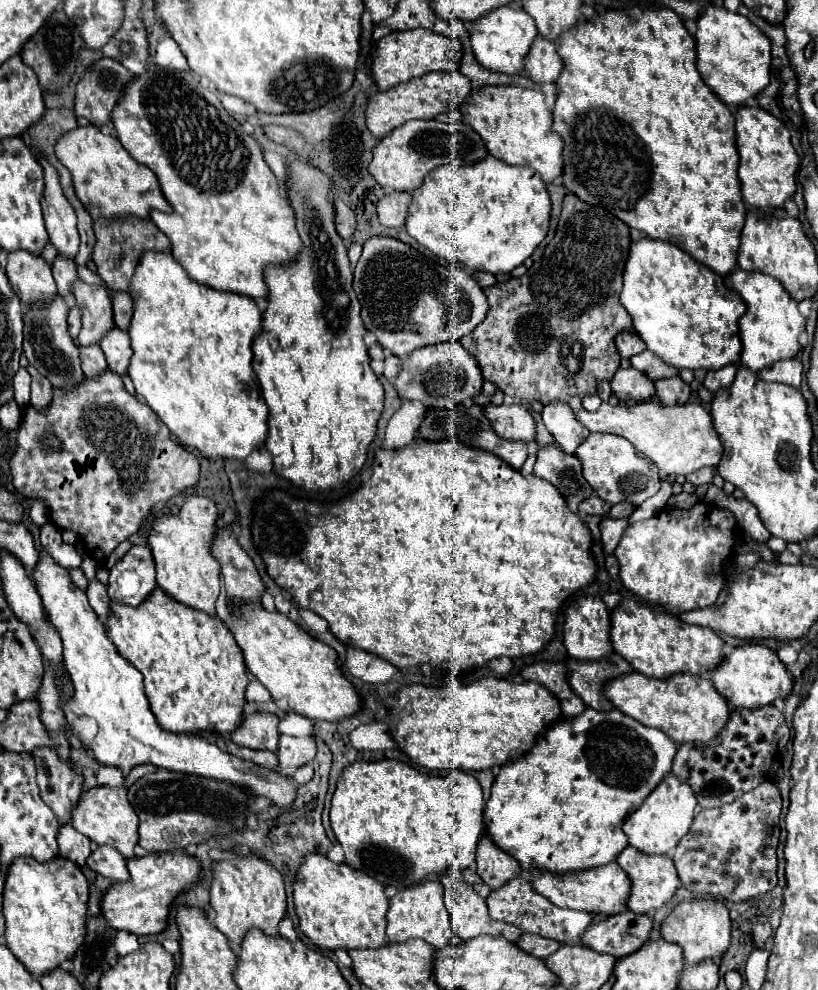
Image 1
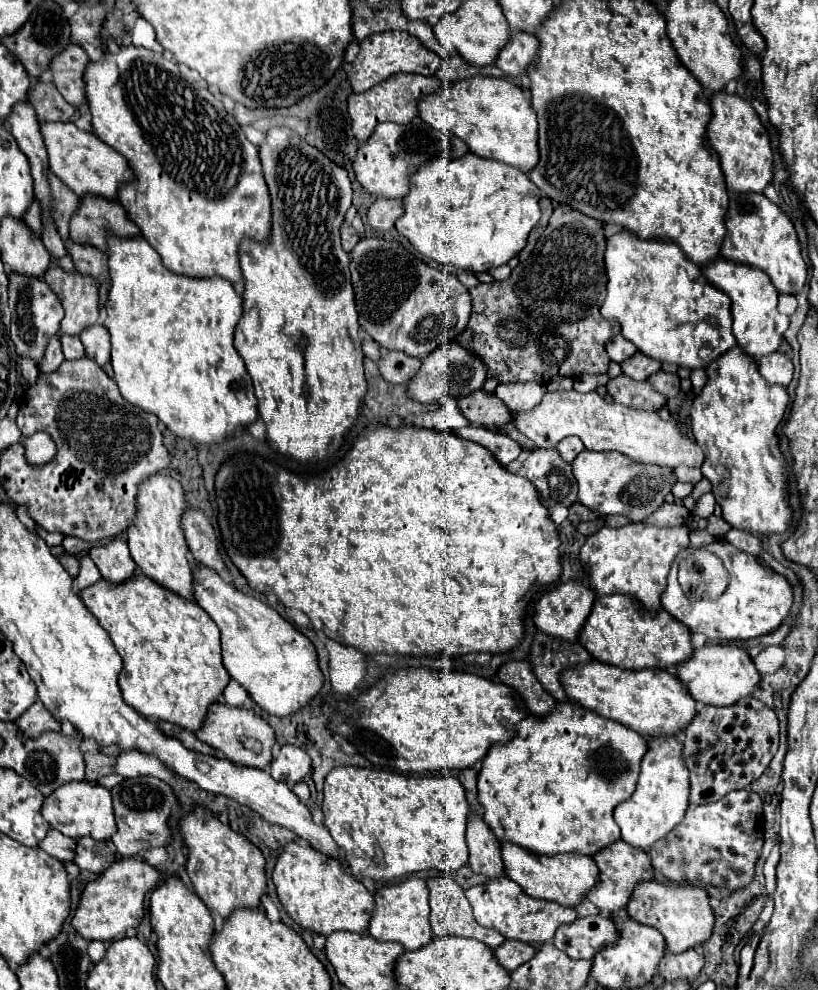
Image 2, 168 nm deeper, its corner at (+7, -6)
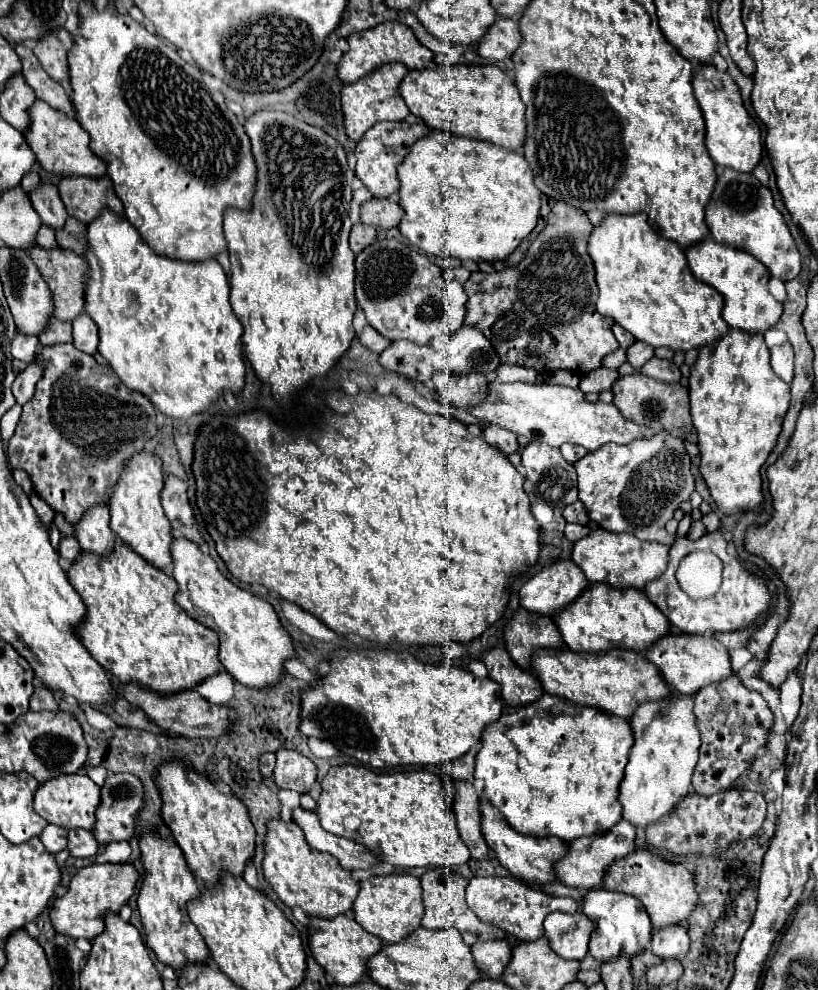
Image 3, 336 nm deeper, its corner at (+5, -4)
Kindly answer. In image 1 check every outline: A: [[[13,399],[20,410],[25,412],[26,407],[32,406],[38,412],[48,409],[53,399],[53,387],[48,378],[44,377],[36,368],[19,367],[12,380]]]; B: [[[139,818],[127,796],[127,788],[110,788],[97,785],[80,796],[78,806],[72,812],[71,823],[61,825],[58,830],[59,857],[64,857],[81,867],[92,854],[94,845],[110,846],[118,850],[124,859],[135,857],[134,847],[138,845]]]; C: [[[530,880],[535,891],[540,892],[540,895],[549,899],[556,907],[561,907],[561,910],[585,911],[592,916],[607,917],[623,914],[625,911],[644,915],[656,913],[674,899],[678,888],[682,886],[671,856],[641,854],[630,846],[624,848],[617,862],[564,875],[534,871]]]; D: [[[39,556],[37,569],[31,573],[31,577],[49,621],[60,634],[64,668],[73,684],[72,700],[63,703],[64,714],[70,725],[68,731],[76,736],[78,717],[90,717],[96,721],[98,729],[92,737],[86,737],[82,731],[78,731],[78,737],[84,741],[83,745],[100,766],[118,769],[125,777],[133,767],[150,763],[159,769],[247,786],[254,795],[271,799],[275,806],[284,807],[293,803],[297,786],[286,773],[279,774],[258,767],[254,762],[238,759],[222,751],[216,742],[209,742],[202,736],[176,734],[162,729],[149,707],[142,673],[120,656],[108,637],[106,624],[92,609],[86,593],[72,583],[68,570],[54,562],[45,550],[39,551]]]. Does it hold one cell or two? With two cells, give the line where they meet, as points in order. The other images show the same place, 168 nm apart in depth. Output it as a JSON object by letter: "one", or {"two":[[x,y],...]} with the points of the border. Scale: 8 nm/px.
{"A":{"two":[[27,368],[26,370],[30,376],[29,402],[31,405]]},"B":{"two":[[70,824],[82,833],[94,844]]},"C":{"two":[[617,862],[631,880],[630,897],[627,900],[627,908],[629,910]]},"D":"one"}

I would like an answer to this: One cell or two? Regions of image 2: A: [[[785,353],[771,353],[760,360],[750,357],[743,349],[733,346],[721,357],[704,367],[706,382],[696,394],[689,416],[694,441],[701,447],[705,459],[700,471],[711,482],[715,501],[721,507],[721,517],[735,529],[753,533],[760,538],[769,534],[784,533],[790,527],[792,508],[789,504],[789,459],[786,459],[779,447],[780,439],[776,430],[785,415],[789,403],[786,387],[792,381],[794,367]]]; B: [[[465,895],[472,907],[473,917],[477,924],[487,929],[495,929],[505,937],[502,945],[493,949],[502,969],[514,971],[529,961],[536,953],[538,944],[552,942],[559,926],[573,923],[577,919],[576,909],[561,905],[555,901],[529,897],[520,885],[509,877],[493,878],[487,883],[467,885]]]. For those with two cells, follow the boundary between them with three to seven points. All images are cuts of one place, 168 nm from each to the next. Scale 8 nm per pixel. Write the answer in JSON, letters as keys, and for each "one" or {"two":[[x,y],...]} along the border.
{"A":{"two":[[758,360],[758,371],[760,374],[769,383],[780,384],[785,388]]},"B":{"two":[[505,938],[523,940],[536,945]]}}

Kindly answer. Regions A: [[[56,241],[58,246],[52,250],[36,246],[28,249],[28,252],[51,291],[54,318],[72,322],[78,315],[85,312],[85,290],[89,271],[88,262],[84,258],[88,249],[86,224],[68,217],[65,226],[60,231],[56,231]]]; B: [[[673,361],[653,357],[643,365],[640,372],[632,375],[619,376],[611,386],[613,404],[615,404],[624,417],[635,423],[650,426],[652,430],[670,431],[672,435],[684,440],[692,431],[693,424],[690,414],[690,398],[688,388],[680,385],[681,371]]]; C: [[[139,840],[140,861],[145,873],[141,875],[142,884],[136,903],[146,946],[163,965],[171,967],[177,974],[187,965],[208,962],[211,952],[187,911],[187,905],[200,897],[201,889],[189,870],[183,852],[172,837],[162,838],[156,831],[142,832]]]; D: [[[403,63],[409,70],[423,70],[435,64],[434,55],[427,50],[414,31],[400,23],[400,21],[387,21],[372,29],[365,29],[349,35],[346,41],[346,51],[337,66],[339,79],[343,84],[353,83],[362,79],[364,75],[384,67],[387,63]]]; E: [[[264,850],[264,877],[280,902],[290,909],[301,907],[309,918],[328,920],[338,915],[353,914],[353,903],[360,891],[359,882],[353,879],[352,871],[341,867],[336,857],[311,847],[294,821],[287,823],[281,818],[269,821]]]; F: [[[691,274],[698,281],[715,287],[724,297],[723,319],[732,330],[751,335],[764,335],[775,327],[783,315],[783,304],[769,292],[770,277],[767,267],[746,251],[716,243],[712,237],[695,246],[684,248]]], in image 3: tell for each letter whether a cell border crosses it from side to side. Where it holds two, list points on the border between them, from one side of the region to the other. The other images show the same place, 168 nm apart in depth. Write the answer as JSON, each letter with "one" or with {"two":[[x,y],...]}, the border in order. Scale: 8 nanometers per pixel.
{"A":{"two":[[58,245],[60,248],[72,250],[76,254],[83,256]]},"B":{"two":[[640,372],[663,382],[679,383]]},"C":"one","D":"one","E":"one","F":"one"}

